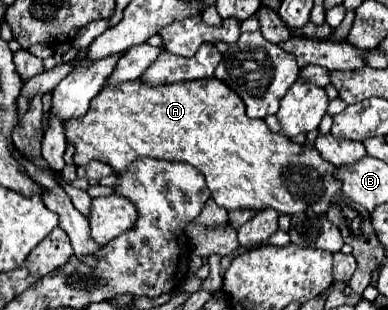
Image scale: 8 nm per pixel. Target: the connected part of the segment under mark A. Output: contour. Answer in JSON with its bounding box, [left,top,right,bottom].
[64,80,340,214]

